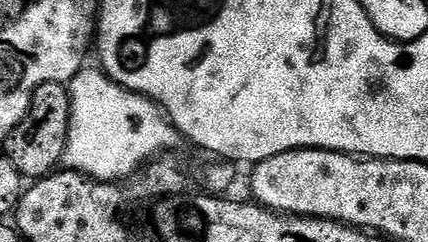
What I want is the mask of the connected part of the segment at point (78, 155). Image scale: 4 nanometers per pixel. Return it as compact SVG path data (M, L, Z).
M83 68L75 78L70 79L68 89L70 91L70 131L66 141L66 151L62 157L65 169L75 170L77 174L85 174L87 178L94 178L98 182L121 183L137 175L147 163L165 155L162 154L165 150L172 149L177 142L180 142L178 129L162 113L158 103L151 102L142 94L134 94L130 90L125 90L123 86L116 85L101 69Z

